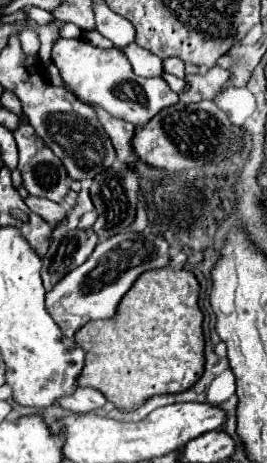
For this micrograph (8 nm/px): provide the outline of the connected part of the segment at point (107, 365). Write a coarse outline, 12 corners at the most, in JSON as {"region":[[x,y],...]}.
{"region":[[137,277],[77,331],[77,385],[121,411],[203,371],[199,283]]}

